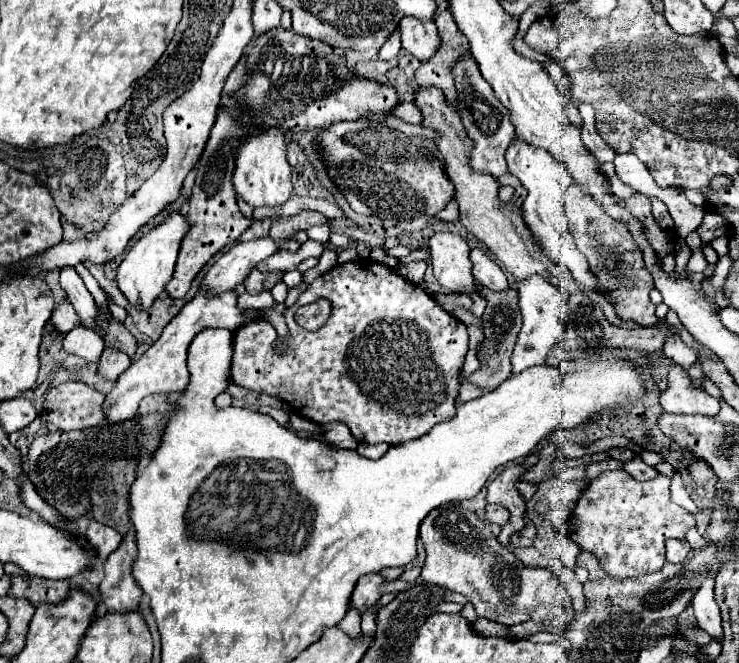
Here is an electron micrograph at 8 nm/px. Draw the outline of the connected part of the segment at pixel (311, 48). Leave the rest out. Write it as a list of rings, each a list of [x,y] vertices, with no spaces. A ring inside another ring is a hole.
[[[281,28],[265,32],[245,48],[245,58],[249,80],[245,88],[231,92],[231,98],[237,100],[235,106],[221,108],[217,112],[215,126],[199,160],[199,170],[187,210],[189,232],[181,240],[175,274],[167,284],[167,294],[171,298],[185,296],[197,272],[219,250],[223,250],[227,244],[237,242],[239,236],[251,226],[251,220],[247,220],[239,212],[237,194],[231,184],[233,160],[245,136],[249,136],[253,130],[269,128],[313,132],[333,122],[357,120],[367,114],[391,116],[395,106],[399,104],[399,94],[393,86],[357,78],[357,74],[347,66],[341,50],[327,46],[325,42],[299,36],[293,30]]]

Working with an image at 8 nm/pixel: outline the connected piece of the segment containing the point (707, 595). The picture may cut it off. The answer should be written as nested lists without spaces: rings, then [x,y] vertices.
[[[707,576],[701,588],[697,590],[697,594],[693,596],[693,608],[695,608],[699,628],[703,628],[707,634],[719,642],[723,636],[723,630],[721,630],[719,606],[713,598],[713,586],[715,586],[715,578]]]

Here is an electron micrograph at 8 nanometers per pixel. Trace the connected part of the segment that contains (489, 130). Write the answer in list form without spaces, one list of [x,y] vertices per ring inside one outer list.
[[[463,56],[453,68],[453,76],[455,76],[457,92],[459,92],[457,112],[467,130],[467,136],[475,142],[475,148],[471,152],[471,166],[473,166],[473,170],[487,172],[487,174],[493,174],[499,178],[501,174],[507,172],[505,150],[511,144],[511,140],[515,138],[513,124],[509,120],[509,110],[493,96],[493,88],[489,88],[485,78],[481,78],[481,72],[479,72],[473,56]]]

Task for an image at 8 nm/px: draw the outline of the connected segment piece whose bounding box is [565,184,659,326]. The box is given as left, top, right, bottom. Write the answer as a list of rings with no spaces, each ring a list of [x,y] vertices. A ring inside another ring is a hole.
[[[573,184],[569,188],[567,200],[565,200],[565,212],[569,220],[569,232],[575,238],[577,248],[585,254],[589,260],[589,266],[593,270],[599,284],[611,288],[611,296],[615,298],[617,316],[627,322],[637,322],[641,326],[653,326],[659,322],[655,316],[655,304],[649,300],[649,292],[653,288],[653,278],[649,270],[643,264],[643,256],[639,246],[633,242],[627,226],[623,222],[611,220],[601,208],[597,208],[595,200]]]

